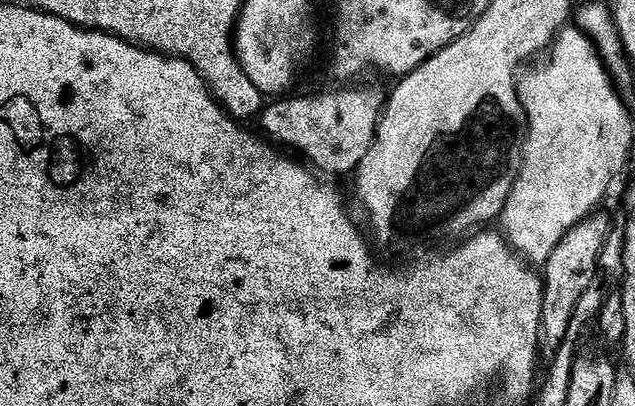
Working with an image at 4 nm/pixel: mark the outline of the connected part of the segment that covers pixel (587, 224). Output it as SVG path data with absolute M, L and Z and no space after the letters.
M596 210L584 220L574 225L569 232L554 246L554 254L542 266L544 297L542 298L542 348L545 353L557 352L566 338L566 330L570 330L570 318L574 318L574 306L578 306L582 294L594 282L600 271L600 255L604 240L608 236L610 219L604 210Z

